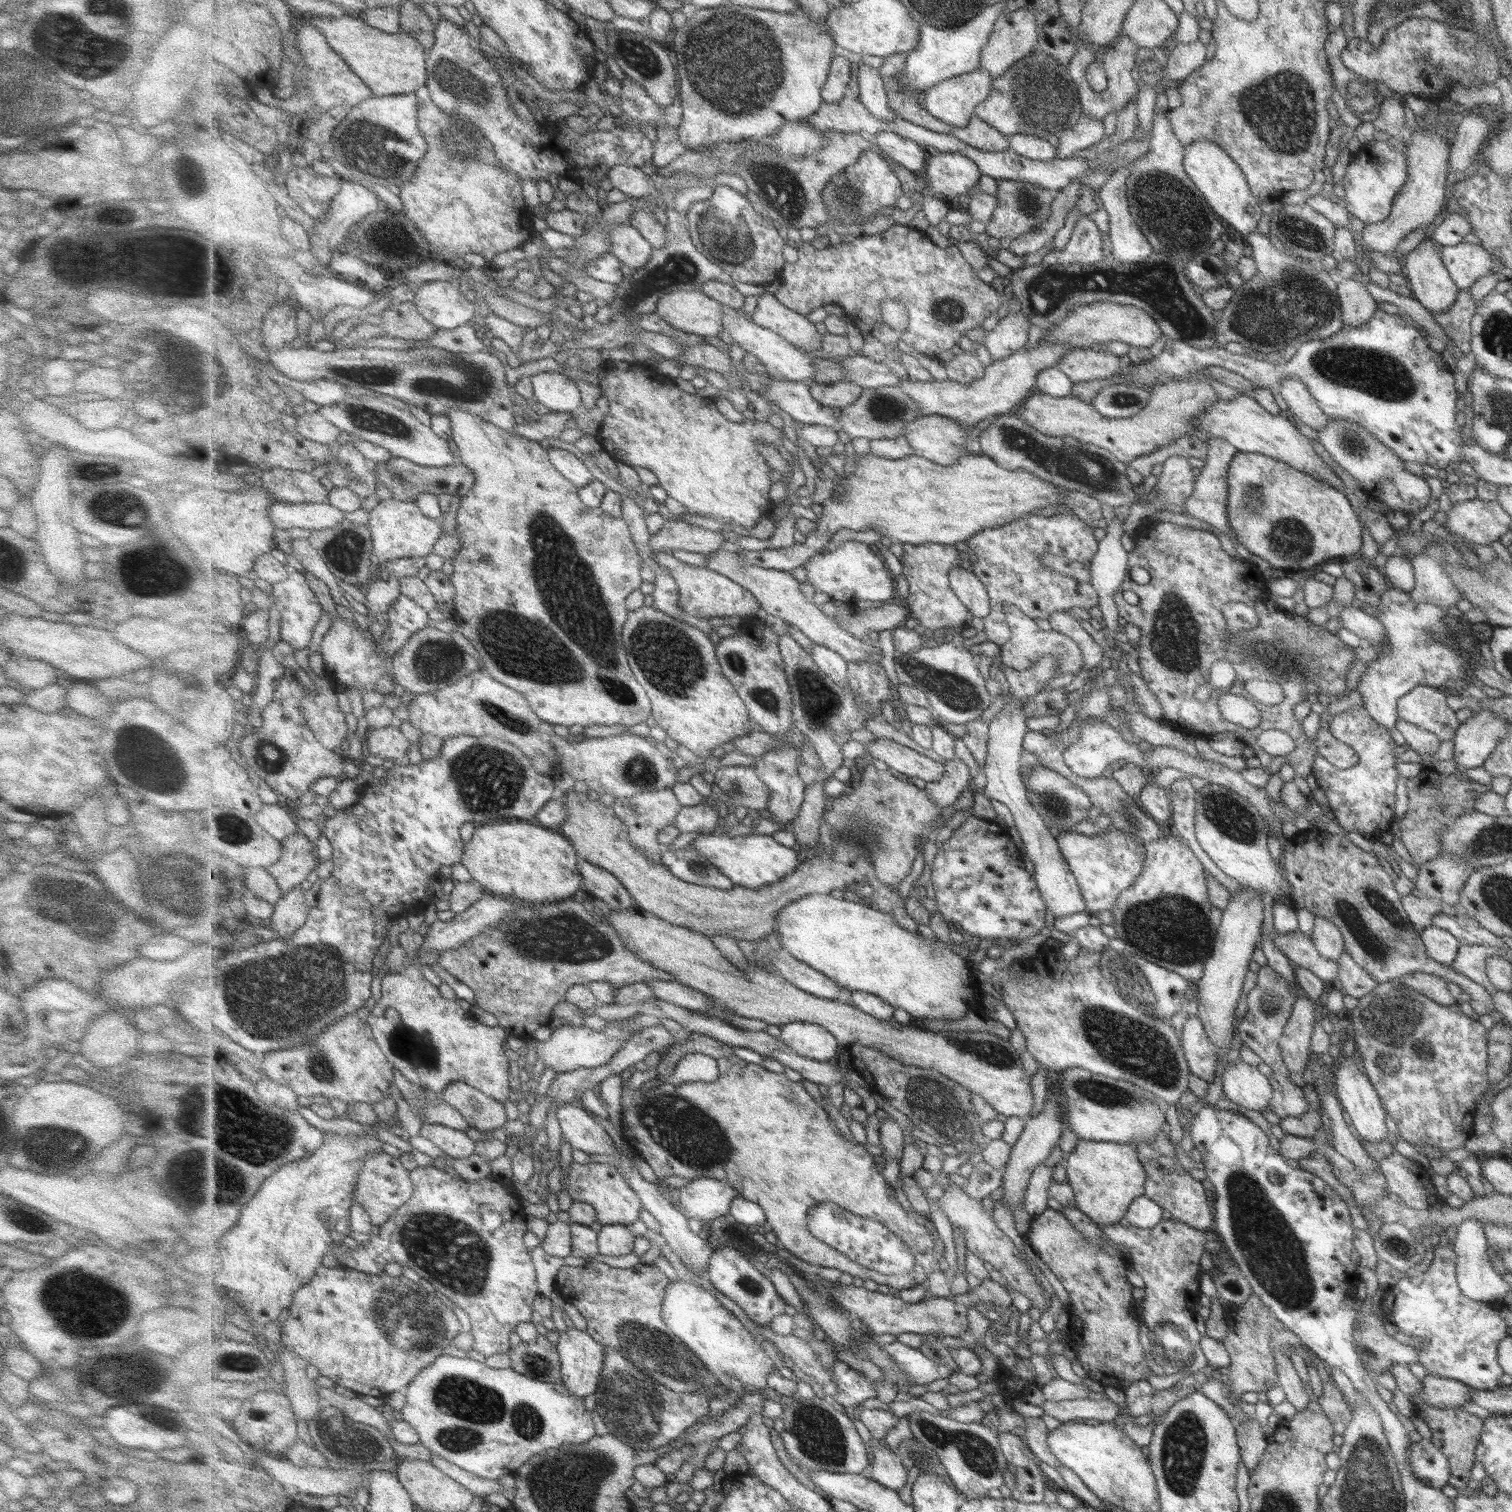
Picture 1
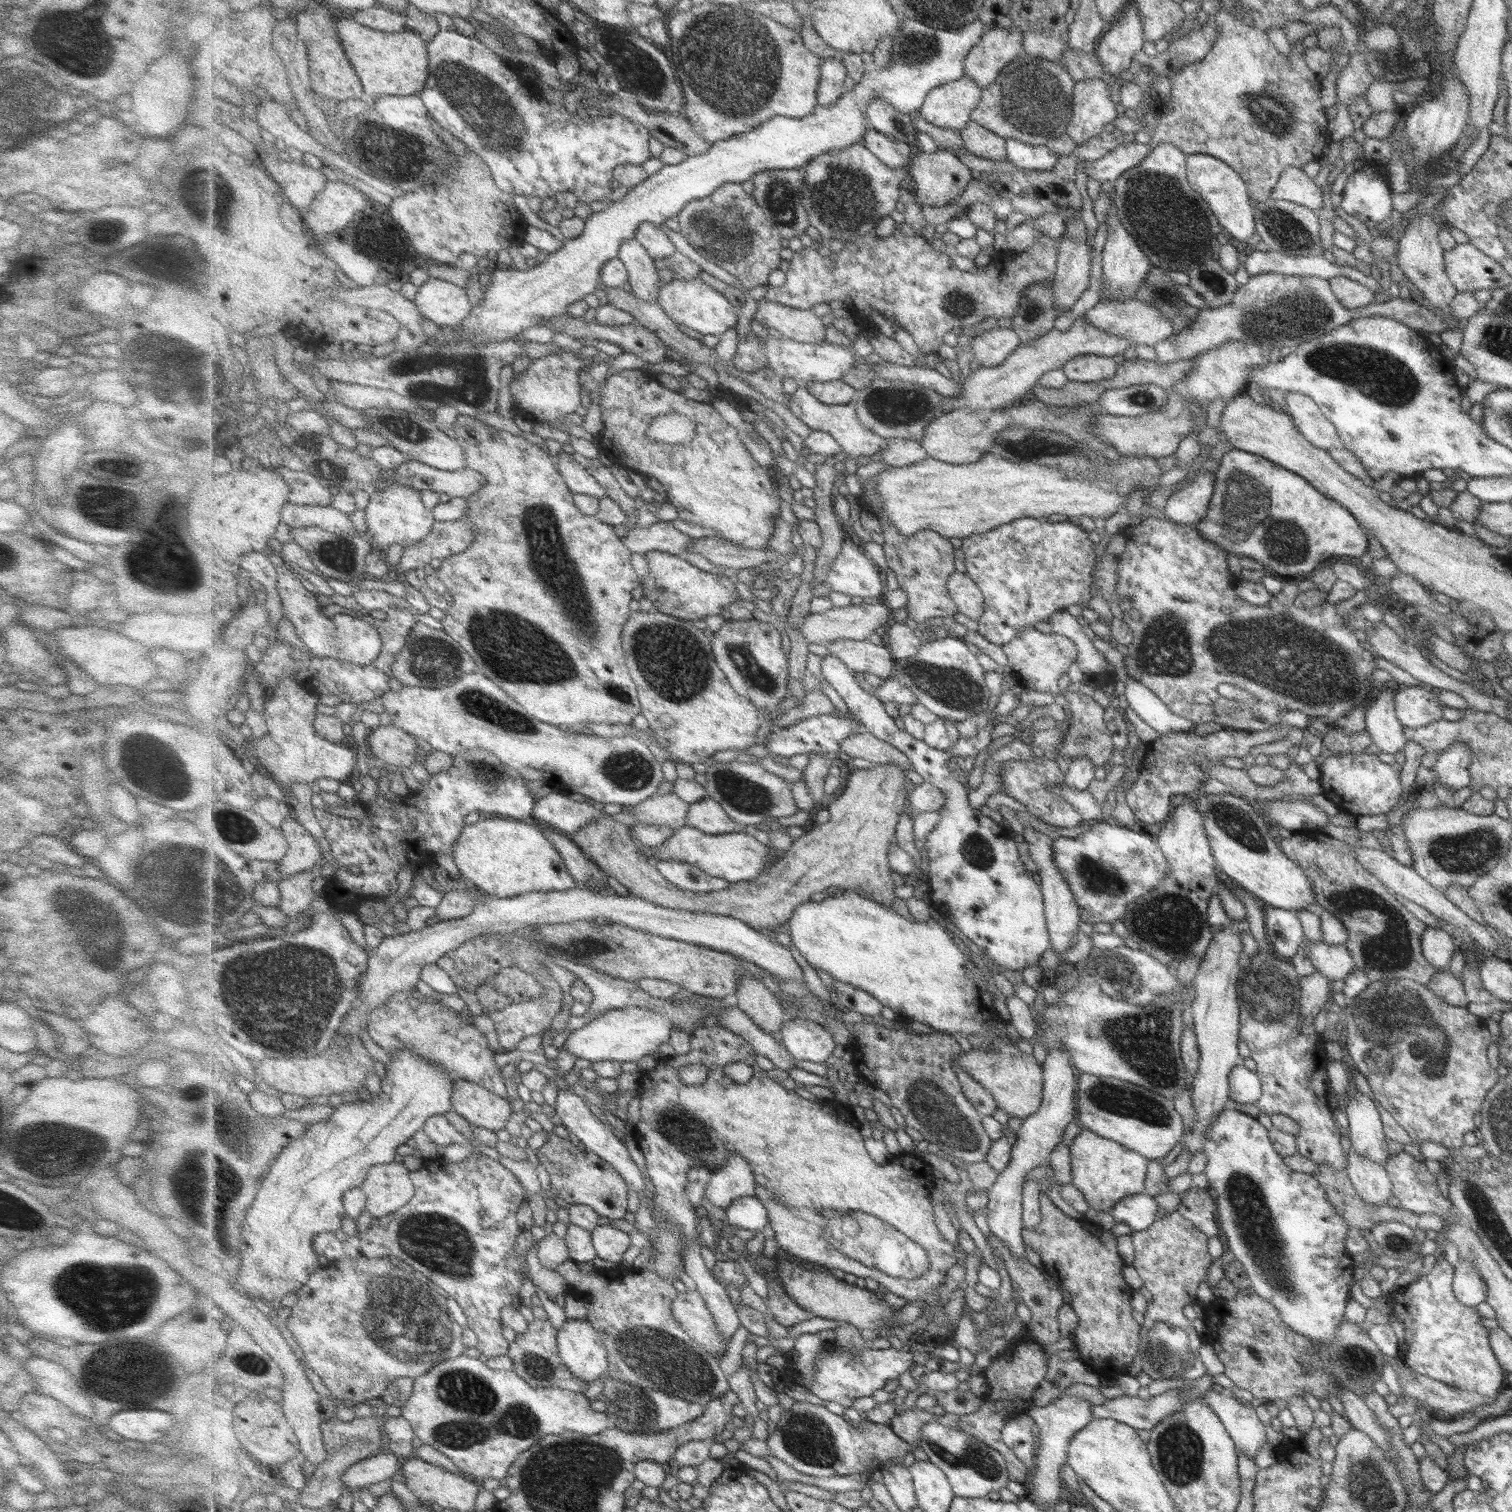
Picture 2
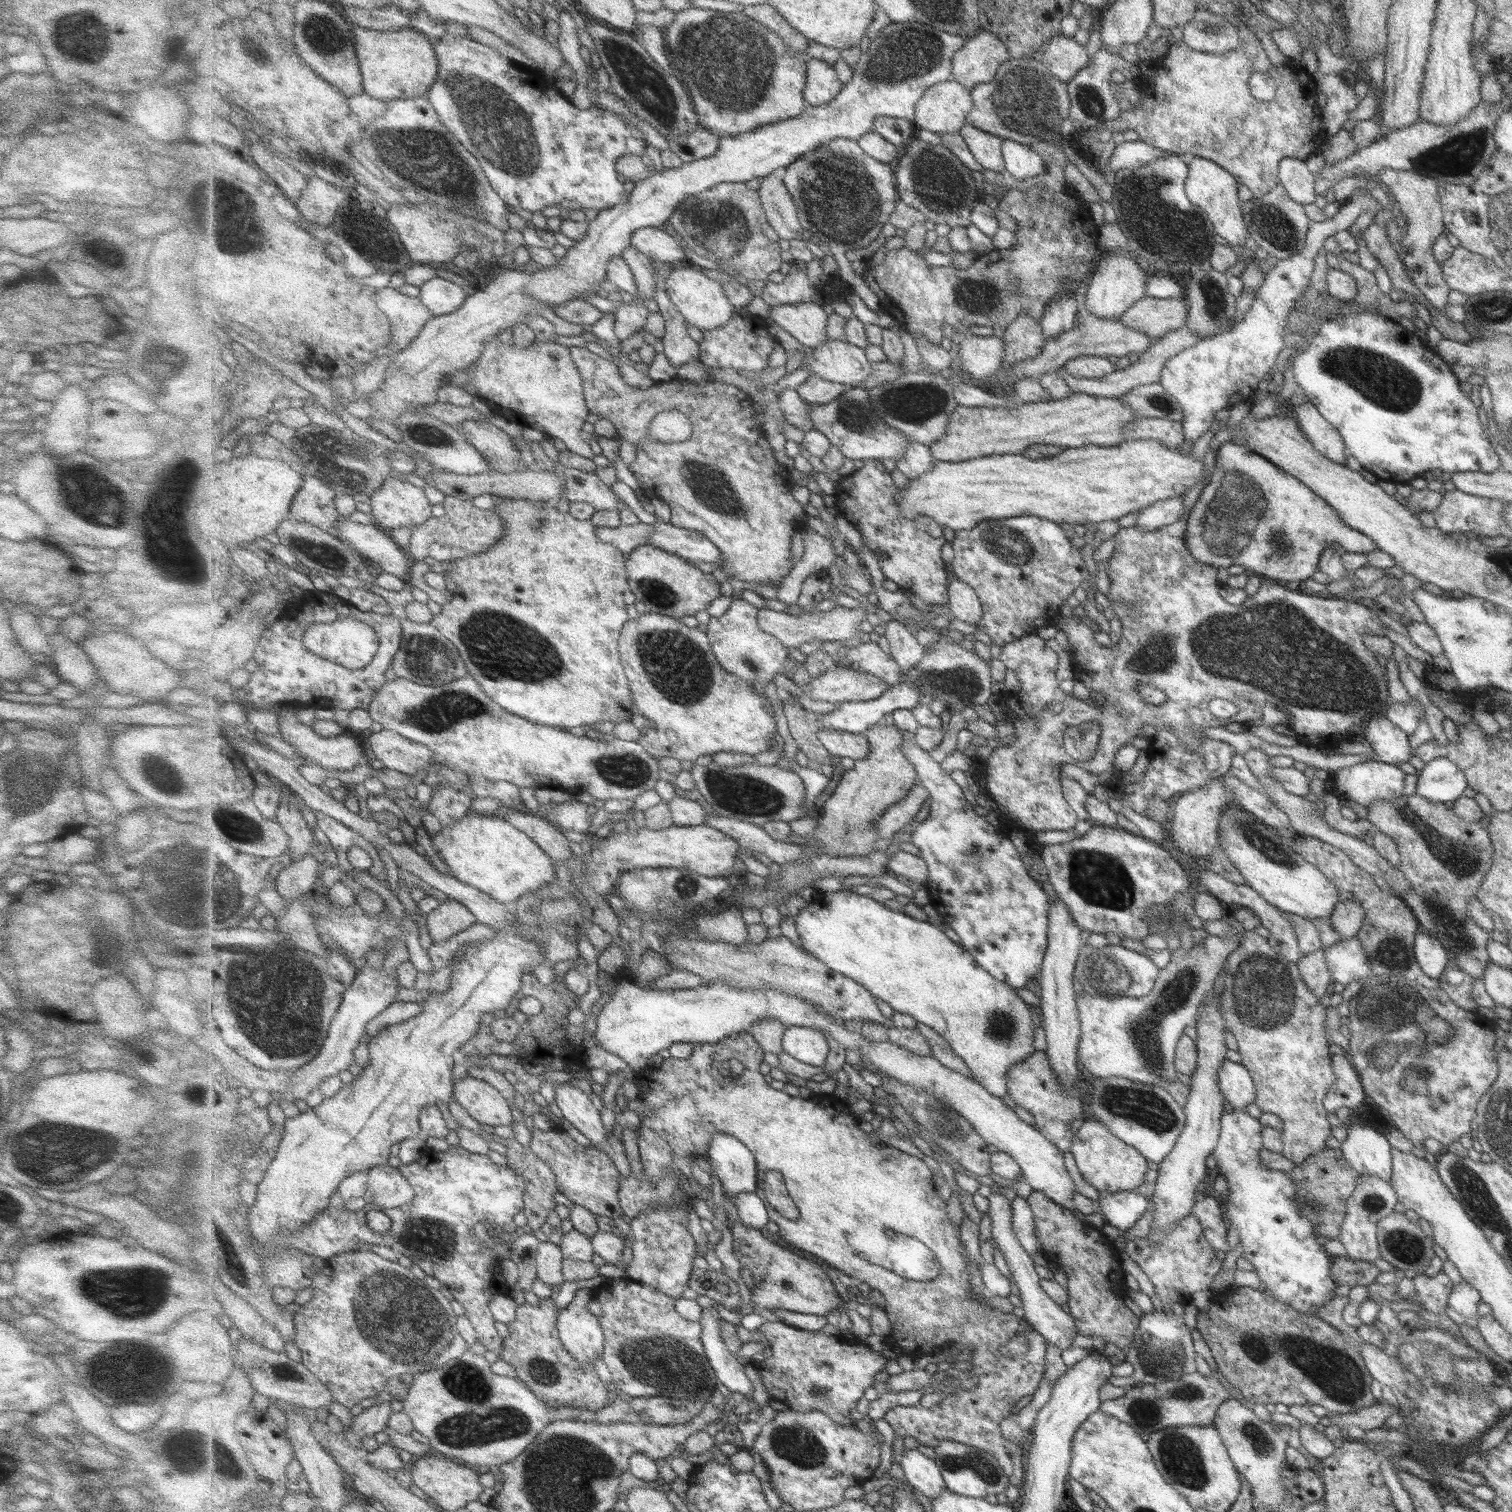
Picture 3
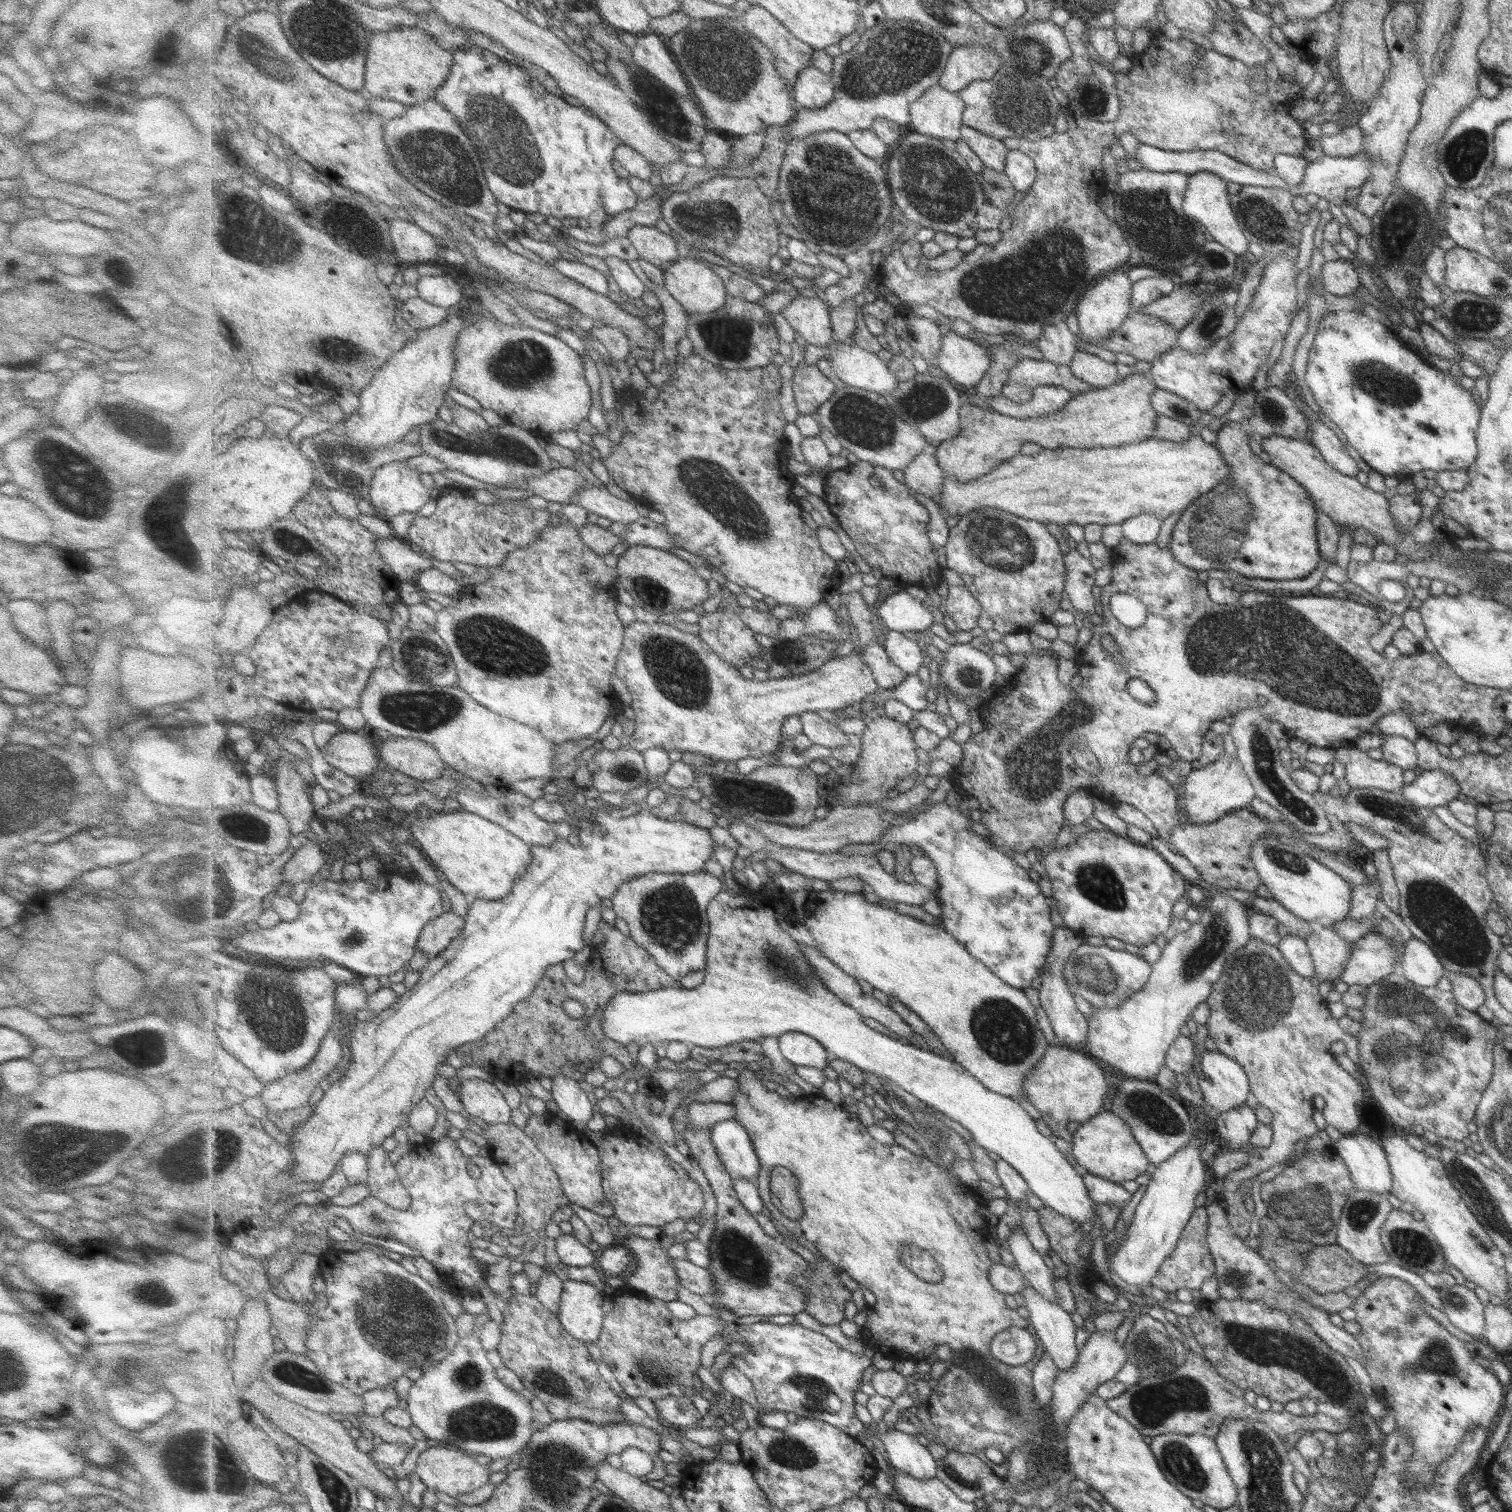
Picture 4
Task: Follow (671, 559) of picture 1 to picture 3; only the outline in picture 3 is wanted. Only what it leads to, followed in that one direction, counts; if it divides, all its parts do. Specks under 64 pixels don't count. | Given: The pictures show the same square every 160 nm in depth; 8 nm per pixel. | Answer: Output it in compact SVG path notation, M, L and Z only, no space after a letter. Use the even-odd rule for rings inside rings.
M653 544L640 546L630 553L627 561L627 572L632 593L637 600L645 605L648 613L666 615L675 619L684 616L694 617L697 612L706 611L715 598L721 598L721 580L719 578L715 579L712 573L705 574L688 560L657 548Z

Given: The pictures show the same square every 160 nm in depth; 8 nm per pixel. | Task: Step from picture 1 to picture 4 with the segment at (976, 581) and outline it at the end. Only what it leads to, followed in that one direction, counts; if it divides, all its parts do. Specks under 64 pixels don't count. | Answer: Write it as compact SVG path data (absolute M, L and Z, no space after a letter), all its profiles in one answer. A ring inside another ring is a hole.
M949 586L948 599L944 607L947 615L951 617L956 627L961 631L968 632L977 627L981 616L982 605L979 600L965 586Z

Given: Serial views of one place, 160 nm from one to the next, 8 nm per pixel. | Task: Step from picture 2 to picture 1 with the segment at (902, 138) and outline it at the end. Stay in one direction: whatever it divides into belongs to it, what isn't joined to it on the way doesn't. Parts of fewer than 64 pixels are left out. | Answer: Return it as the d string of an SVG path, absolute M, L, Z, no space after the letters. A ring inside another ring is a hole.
M862 63L859 65L857 73L860 86L859 100L868 108L869 114L881 122L897 119L894 110L889 106L889 93L880 69Z

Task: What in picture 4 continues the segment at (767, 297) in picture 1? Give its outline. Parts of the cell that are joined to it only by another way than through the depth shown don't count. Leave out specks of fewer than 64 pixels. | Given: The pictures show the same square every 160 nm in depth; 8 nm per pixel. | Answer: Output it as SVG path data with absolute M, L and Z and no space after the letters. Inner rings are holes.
M801 294L781 314L808 344L823 347L834 341L831 307L818 297Z

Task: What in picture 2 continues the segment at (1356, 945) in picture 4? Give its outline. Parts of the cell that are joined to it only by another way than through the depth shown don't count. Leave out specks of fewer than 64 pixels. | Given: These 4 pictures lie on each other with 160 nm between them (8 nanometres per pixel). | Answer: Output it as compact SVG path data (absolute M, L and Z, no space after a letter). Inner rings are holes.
M1307 941L1304 955L1308 957L1314 970L1327 980L1343 980L1354 968L1354 962L1344 944L1329 946L1321 941Z

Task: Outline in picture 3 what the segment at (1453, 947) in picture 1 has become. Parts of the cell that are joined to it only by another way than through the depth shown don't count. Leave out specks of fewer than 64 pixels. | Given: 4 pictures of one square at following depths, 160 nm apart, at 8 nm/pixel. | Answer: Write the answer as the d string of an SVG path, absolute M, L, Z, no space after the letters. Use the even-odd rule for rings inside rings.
M1418 932L1414 938L1413 952L1420 971L1435 979L1444 971L1448 954L1443 945L1427 933Z

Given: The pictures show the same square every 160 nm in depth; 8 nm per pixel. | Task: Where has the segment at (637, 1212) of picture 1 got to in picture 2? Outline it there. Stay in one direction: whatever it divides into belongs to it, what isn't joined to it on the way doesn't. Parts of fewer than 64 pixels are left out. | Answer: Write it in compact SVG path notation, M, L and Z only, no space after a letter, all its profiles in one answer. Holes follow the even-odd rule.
M546 1135L543 1146L536 1151L538 1162L545 1168L551 1182L551 1192L569 1205L587 1205L607 1219L624 1220L627 1216L629 1188L622 1174L611 1164L582 1148L573 1146L565 1138Z

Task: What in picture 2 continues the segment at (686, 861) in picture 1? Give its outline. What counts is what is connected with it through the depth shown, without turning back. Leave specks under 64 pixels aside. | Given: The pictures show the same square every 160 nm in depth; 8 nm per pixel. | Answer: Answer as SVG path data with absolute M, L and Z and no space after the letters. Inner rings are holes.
M662 860L655 863L660 873L679 890L707 894L725 890L730 886L726 879L712 877L698 866L686 862Z

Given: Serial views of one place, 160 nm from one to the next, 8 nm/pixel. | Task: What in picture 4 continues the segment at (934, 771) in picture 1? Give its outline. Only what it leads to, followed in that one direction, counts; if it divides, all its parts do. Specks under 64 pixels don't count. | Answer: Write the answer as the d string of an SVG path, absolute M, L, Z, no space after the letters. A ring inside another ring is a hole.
M807 712L800 715L805 735L813 745L829 749L841 749L849 745L849 736L831 721L827 721L818 713Z

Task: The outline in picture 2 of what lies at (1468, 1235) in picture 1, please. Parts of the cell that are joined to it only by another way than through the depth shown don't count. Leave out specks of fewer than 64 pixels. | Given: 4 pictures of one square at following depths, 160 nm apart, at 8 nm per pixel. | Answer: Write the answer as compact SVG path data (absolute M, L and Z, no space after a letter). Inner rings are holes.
M1458 1261L1452 1274L1452 1293L1465 1306L1475 1307L1486 1299L1486 1286L1469 1261Z

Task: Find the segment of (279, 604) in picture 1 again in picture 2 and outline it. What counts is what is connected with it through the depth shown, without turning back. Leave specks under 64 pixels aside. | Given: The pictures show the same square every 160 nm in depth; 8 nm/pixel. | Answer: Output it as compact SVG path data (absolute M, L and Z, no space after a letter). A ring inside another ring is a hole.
M281 565L278 567L278 594L280 595L284 615L295 627L298 639L305 644L311 655L318 657L337 657L345 662L367 666L377 660L382 651L383 640L379 630L364 619L357 619L346 614L335 614L327 617L321 612L316 596L311 594L299 580L297 569Z

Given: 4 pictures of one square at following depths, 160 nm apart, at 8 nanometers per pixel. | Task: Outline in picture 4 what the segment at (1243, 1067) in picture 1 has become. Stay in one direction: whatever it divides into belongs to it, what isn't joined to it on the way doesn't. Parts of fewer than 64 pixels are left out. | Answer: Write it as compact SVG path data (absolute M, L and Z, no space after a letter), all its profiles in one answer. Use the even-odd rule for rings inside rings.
M1202 1050L1200 1069L1197 1084L1205 1105L1199 1107L1201 1118L1214 1119L1209 1115L1210 1109L1219 1116L1244 1106L1250 1091L1243 1069L1234 1060L1217 1050Z

